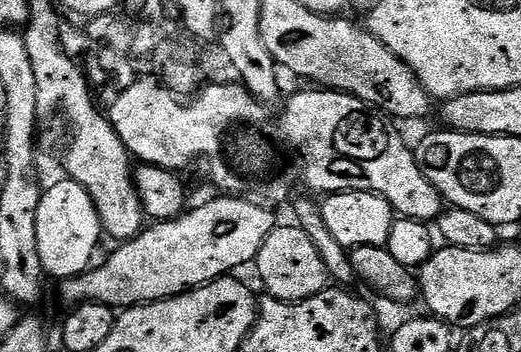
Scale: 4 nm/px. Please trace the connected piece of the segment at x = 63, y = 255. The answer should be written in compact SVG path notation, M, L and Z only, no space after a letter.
M70 177L60 178L59 183L47 187L39 196L37 209L37 253L48 276L55 281L81 275L92 266L91 258L99 247L99 238L104 238L103 223L95 208L93 197Z

